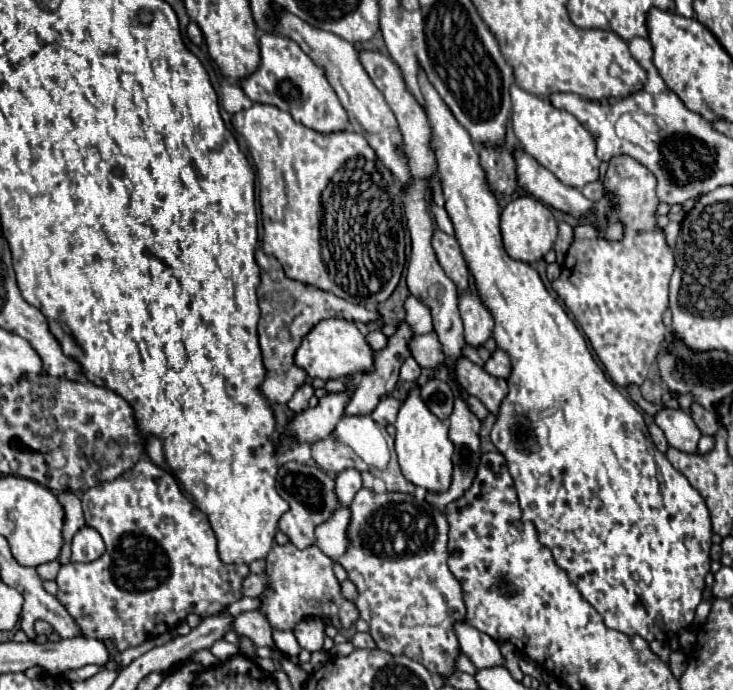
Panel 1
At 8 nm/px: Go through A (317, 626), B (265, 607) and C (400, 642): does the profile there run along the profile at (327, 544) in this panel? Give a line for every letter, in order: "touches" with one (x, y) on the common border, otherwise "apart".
A: apart
B: touches (324, 552)
C: touches (348, 534)

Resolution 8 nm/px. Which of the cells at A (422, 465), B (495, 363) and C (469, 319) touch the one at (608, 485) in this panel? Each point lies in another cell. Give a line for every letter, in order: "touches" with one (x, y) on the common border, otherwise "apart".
A: apart
B: touches (509, 359)
C: touches (487, 309)

